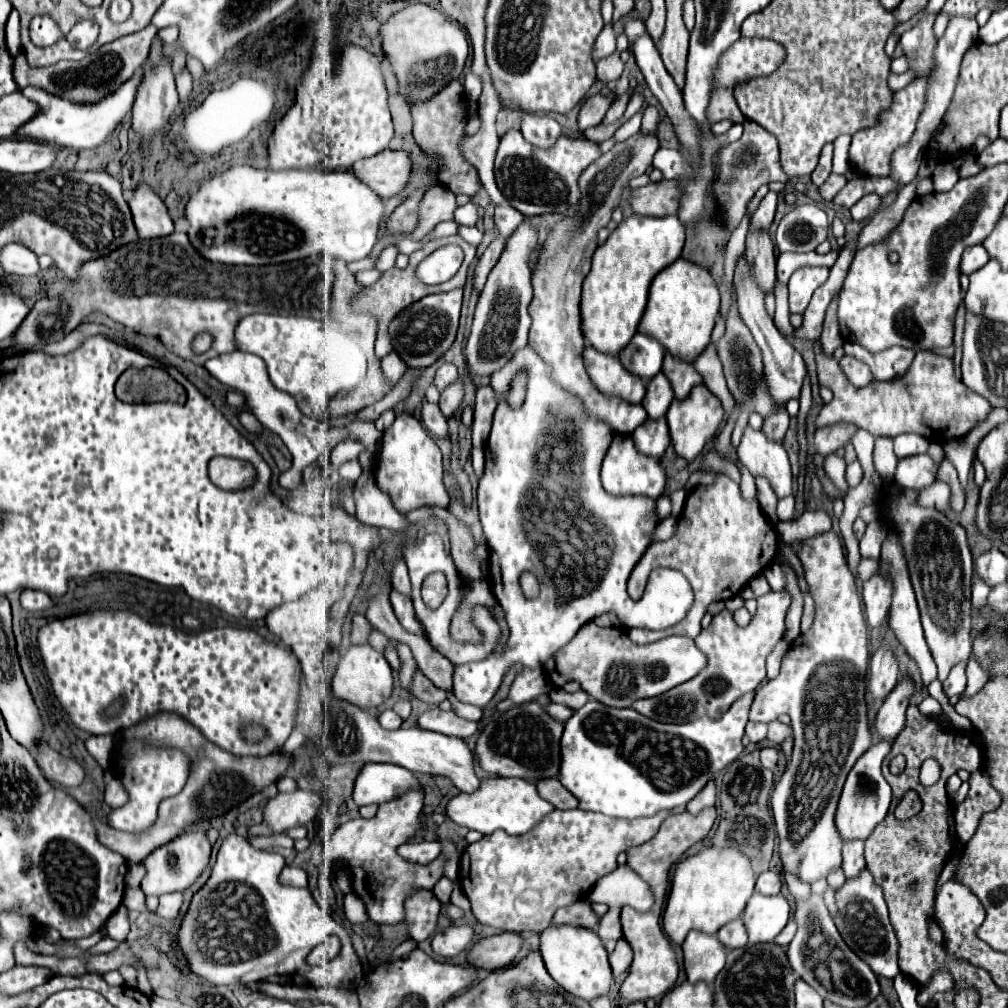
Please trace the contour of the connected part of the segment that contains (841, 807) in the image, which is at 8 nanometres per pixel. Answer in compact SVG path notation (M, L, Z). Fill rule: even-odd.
M878 741L860 757L860 761L856 761L856 765L850 771L836 811L836 827L844 841L852 837L868 839L874 825L878 825L886 817L890 807L890 785L886 783L880 767L888 753L890 753L890 741Z

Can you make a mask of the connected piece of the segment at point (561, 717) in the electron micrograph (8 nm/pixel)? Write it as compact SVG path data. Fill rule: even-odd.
M548 703L548 705L546 705L546 711L548 711L548 715L550 715L552 719L562 721L562 723L566 723L566 721L572 717L572 713L574 713L570 707L566 707L566 705L556 705L556 703Z

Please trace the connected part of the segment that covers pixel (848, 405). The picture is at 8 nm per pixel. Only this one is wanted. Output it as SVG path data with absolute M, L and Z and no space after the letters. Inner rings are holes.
M816 343L816 363L820 385L832 389L834 399L824 405L816 419L816 427L832 425L836 421L848 421L860 429L870 431L874 437L896 437L900 433L918 433L936 443L946 443L966 435L974 425L986 419L992 409L984 397L972 393L964 383L954 377L954 363L948 357L934 355L930 351L918 351L912 367L904 377L896 381L872 381L866 387L854 387L842 373L834 357L826 357Z

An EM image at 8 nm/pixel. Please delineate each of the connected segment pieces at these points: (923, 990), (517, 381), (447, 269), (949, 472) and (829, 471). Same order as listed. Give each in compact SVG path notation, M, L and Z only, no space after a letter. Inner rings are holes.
M938 971L938 973L934 973L934 975L930 977L930 981L928 981L926 985L920 987L920 993L918 993L916 1001L918 1001L918 1005L926 1007L926 1003L932 999L932 995L936 995L936 993L940 993L940 991L950 991L950 989L954 989L954 987L955 982L954 979L952 979L952 975L950 975L948 971Z
M518 373L512 381L512 386L506 401L510 407L520 407L524 403L524 395L526 395L526 375Z
M446 245L436 249L432 255L428 255L416 269L416 275L420 281L434 285L448 281L462 265L462 249L458 245Z
M944 459L944 461L940 463L938 479L940 479L940 481L946 481L946 483L950 485L950 489L952 489L952 497L956 497L956 499L964 497L964 491L962 491L960 483L958 483L958 475L956 475L956 469L954 469L954 465L950 465L950 461L946 461L946 459Z
M830 453L828 457L824 457L824 471L840 491L848 491L848 483L846 483L846 477L844 477L846 463L840 455Z

